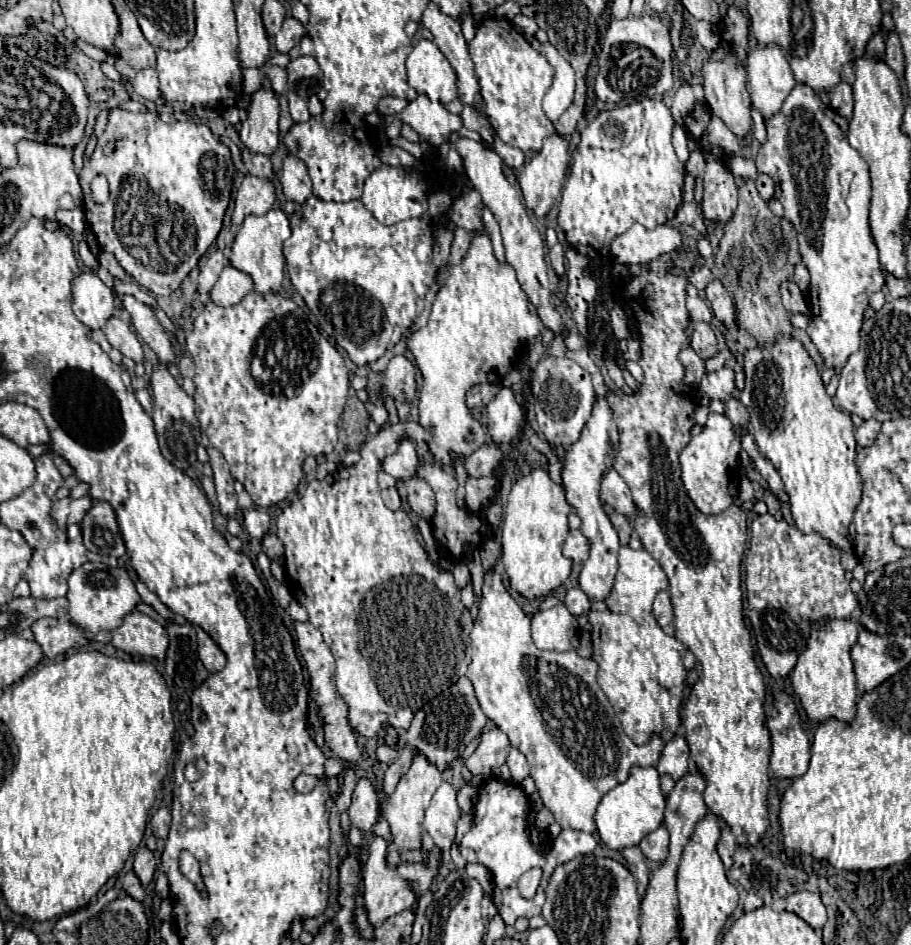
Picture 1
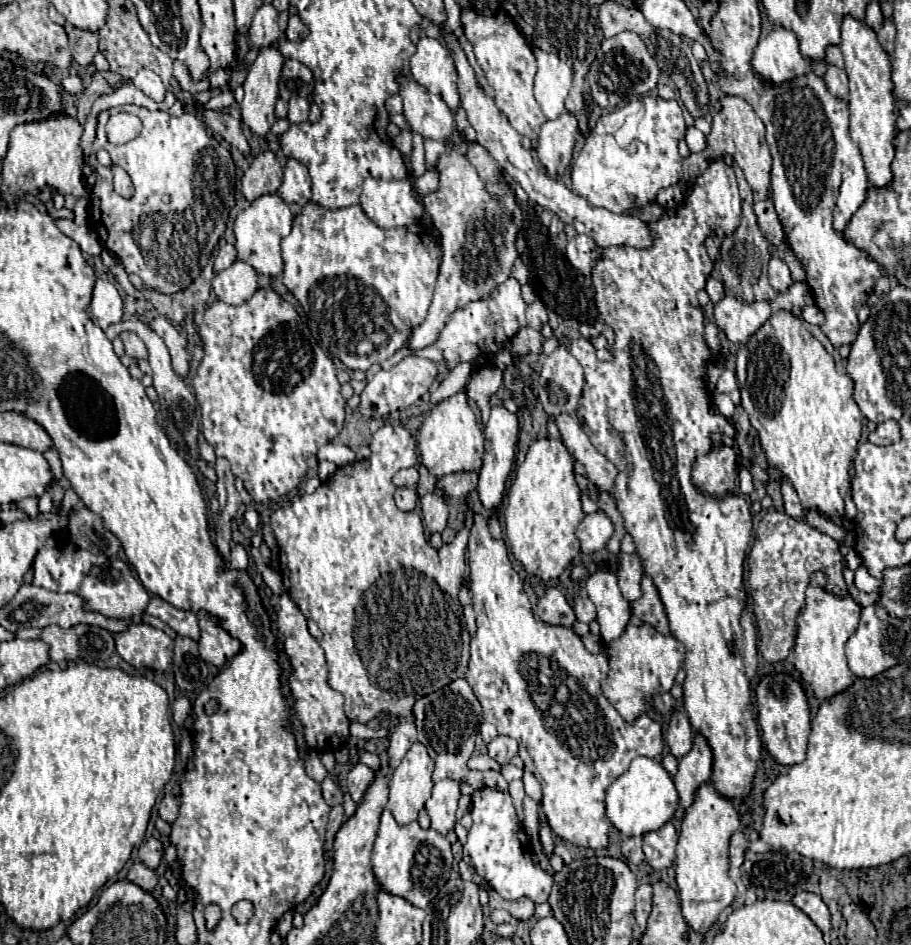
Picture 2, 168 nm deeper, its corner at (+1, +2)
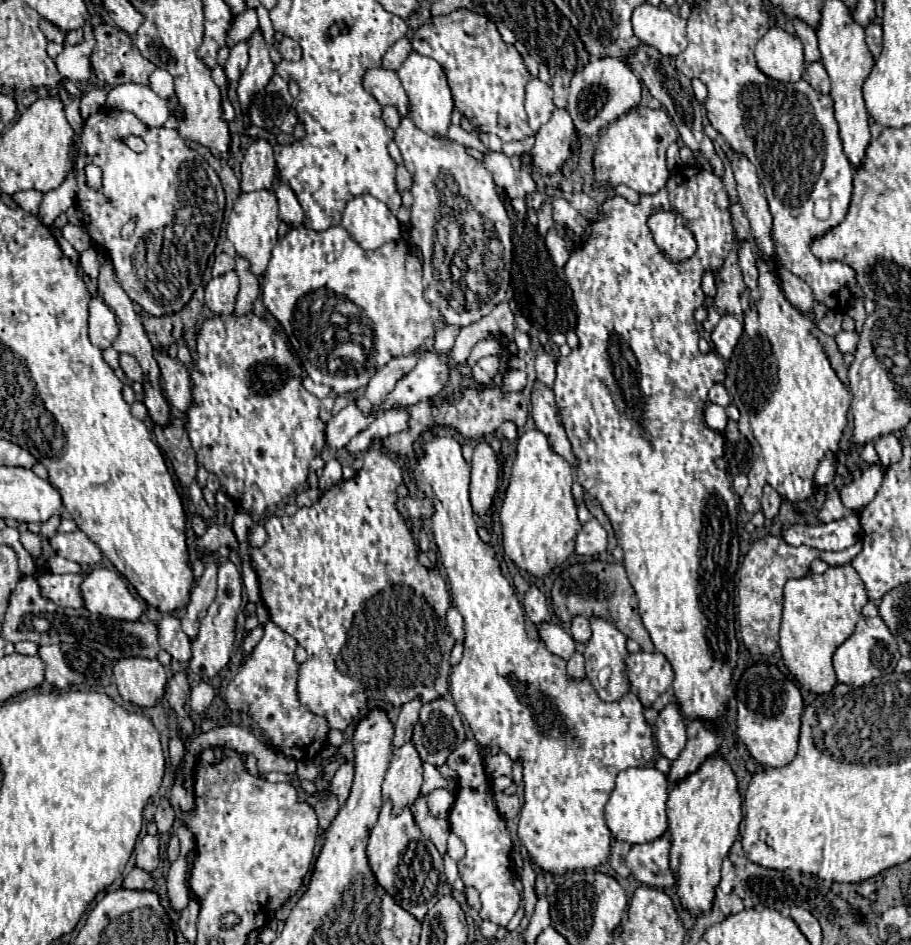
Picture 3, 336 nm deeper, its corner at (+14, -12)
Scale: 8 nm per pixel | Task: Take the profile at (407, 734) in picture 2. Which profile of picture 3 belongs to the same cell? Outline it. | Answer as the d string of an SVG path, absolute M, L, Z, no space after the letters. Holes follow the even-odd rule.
M421 697L411 699L401 707L401 713L395 721L395 735L393 735L393 747L401 747L401 743L409 743L413 735L413 725L419 719L419 711L423 707Z

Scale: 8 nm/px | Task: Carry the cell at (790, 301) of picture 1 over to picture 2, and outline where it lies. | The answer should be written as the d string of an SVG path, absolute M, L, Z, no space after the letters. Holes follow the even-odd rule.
M776 257L770 259L770 265L768 265L768 275L770 275L770 285L778 291L778 293L786 293L790 289L790 285L794 283L792 275L790 275L790 269L786 263L778 261Z

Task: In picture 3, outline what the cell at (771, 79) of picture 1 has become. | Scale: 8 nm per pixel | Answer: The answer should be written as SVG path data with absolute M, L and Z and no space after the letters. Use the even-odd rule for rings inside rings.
M779 27L769 29L755 47L755 59L765 75L777 81L799 81L805 73L801 39Z

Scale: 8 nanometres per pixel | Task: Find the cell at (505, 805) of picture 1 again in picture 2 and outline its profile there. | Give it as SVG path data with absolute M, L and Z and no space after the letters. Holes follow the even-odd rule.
M480 789L472 793L472 827L468 831L468 841L464 851L470 855L474 863L474 871L488 881L488 885L502 895L502 899L520 899L528 897L536 905L544 903L550 895L550 887L554 883L552 875L540 869L534 863L534 853L530 849L528 837L518 821L512 797L494 789Z

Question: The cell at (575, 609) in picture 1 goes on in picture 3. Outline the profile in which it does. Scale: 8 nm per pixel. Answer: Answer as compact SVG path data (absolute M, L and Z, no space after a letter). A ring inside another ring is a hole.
M575 617L571 621L571 635L579 643L587 643L591 637L591 623L587 617Z

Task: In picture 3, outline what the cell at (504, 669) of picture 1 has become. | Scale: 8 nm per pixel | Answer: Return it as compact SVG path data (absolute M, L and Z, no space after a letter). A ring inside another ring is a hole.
M433 437L431 441L425 443L423 447L425 455L423 459L417 463L417 469L415 469L415 481L419 485L419 489L433 501L435 505L435 513L431 517L431 531L433 531L433 541L437 545L437 551L439 551L439 559L441 559L441 565L445 567L447 571L447 579L449 579L449 587L451 587L451 599L453 599L453 607L463 615L465 619L465 649L463 649L463 657L457 665L451 667L451 677L449 677L449 693L453 695L453 703L457 707L459 713L465 715L467 723L471 725L471 731L475 735L475 739L485 747L485 745L491 745L491 747L501 747L503 753L507 753L511 759L515 757L521 757L523 759L523 785L525 785L525 805L521 809L521 815L519 815L519 841L521 845L525 845L531 861L545 873L553 873L553 875L565 875L569 871L575 871L575 869L595 869L597 865L609 861L609 849L611 849L611 831L605 823L605 803L609 801L609 795L615 787L615 777L619 771L623 769L629 769L629 767L645 767L649 761L653 761L655 757L655 745L653 745L653 731L649 727L649 723L645 721L643 717L643 705L641 701L637 699L637 695L629 693L625 695L625 699L619 699L617 703L601 703L599 695L593 691L589 679L583 679L583 681L575 681L571 677L567 677L567 671L565 671L565 665L567 661L549 653L545 643L541 641L529 641L527 637L527 631L525 631L525 613L523 613L523 607L515 595L515 589L513 585L503 577L501 573L501 565L497 561L497 553L491 545L483 543L477 535L477 525L475 525L475 519L473 519L473 509L471 509L471 503L469 503L469 473L471 473L471 467L469 463L463 459L461 455L461 445L453 439L453 437Z

